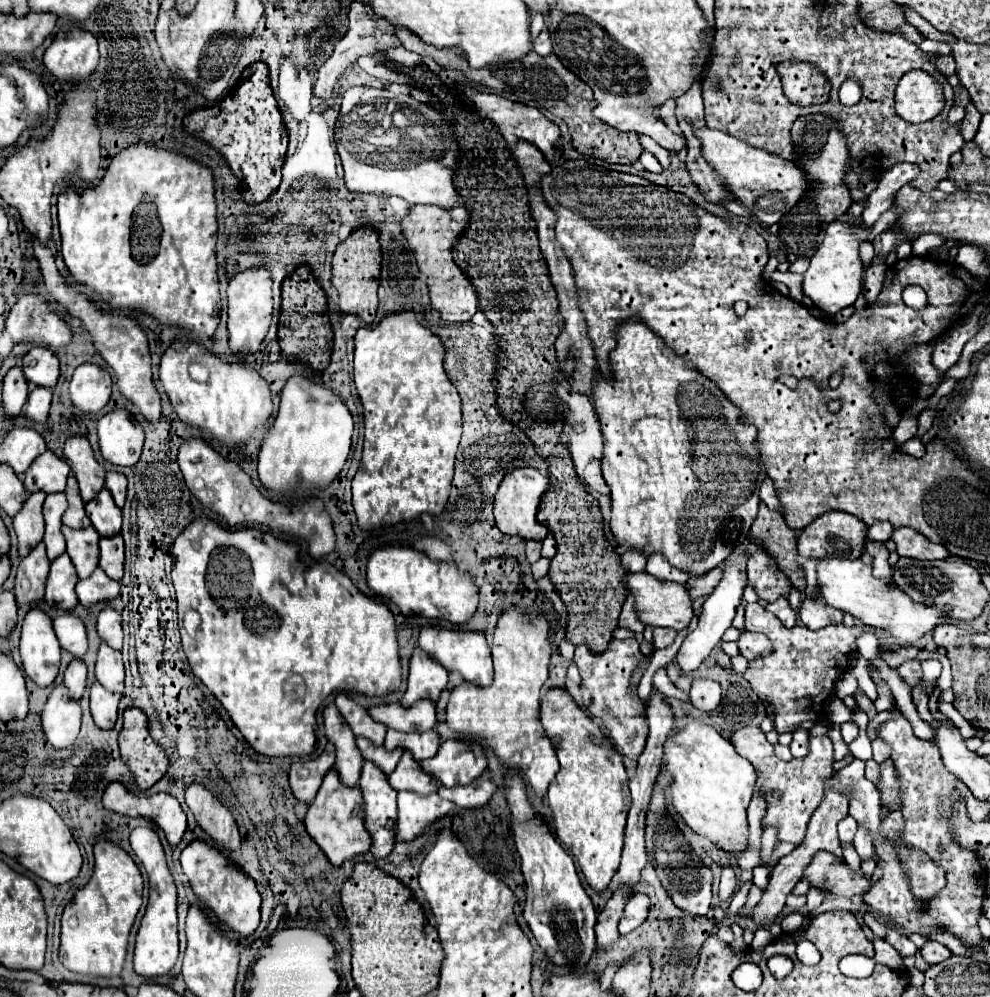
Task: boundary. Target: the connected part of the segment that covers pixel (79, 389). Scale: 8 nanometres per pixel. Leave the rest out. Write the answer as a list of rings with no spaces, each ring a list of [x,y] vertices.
[[[82,363],[76,367],[70,381],[72,403],[86,411],[98,413],[112,395],[112,379],[106,369],[100,369],[94,363]]]

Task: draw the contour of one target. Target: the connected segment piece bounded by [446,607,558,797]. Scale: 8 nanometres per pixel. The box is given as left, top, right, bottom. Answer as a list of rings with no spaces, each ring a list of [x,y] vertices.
[[[508,607],[500,613],[500,619],[494,629],[494,681],[488,687],[478,687],[474,683],[460,683],[452,689],[450,701],[446,707],[446,723],[452,731],[456,731],[460,737],[468,739],[480,739],[482,745],[494,751],[494,755],[506,765],[508,771],[520,775],[532,791],[538,797],[544,797],[548,791],[550,781],[558,773],[558,759],[556,751],[552,747],[552,741],[548,739],[542,723],[540,723],[540,689],[544,681],[548,679],[548,663],[552,655],[552,645],[548,641],[548,619],[540,611],[526,611],[524,607]]]

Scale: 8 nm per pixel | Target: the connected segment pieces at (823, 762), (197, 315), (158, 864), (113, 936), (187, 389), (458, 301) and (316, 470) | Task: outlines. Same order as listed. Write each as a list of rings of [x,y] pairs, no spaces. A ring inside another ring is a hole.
[[[744,727],[736,731],[732,735],[732,745],[742,757],[746,757],[752,765],[756,765],[756,771],[758,771],[756,789],[762,789],[768,801],[768,809],[766,809],[766,817],[762,819],[762,825],[778,827],[780,841],[790,841],[796,845],[802,843],[806,825],[824,797],[824,779],[834,773],[832,741],[826,735],[812,737],[810,755],[806,755],[804,759],[792,759],[792,761],[780,761],[774,755],[774,749],[768,743],[766,735],[758,727]]]
[[[138,141],[116,153],[98,185],[86,189],[62,187],[58,195],[58,219],[64,263],[82,287],[90,287],[102,299],[110,299],[114,307],[142,309],[160,323],[180,325],[212,337],[220,317],[216,263],[218,223],[214,175],[204,163],[180,151]]]
[[[136,827],[130,835],[130,845],[136,857],[142,861],[148,877],[150,877],[150,899],[146,913],[142,917],[136,947],[134,947],[134,969],[138,975],[156,977],[168,973],[178,957],[178,921],[176,921],[176,885],[166,865],[164,849],[154,829],[150,827]]]
[[[98,841],[94,845],[94,859],[96,865],[90,881],[76,891],[62,913],[60,963],[76,973],[100,977],[120,975],[128,935],[142,905],[142,875],[134,859],[112,841]]]
[[[176,339],[172,345],[164,351],[160,361],[160,381],[164,385],[164,391],[170,397],[172,407],[176,409],[178,417],[194,427],[208,429],[214,437],[232,443],[246,441],[260,425],[264,425],[272,413],[272,393],[266,383],[266,379],[252,367],[248,367],[244,361],[224,361],[216,353],[208,351],[202,345],[190,343],[188,339]]]
[[[414,205],[402,221],[404,237],[408,239],[420,271],[428,277],[428,289],[432,307],[440,313],[444,321],[450,323],[462,323],[470,321],[472,315],[478,311],[478,297],[476,289],[468,281],[468,277],[460,271],[460,267],[452,259],[452,247],[458,241],[458,237],[468,229],[470,215],[464,207],[454,207],[452,211],[440,211],[440,207],[428,207],[428,205]]]
[[[292,375],[282,389],[276,421],[266,431],[260,445],[258,477],[262,485],[274,491],[292,491],[292,487],[314,491],[328,487],[346,463],[352,427],[350,409],[332,389],[308,377]]]

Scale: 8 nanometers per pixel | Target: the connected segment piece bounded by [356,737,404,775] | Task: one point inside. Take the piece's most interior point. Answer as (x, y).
(387, 760)

